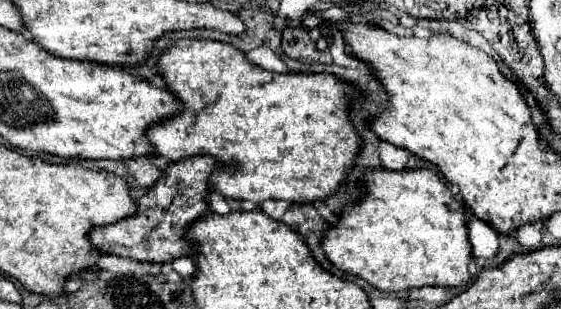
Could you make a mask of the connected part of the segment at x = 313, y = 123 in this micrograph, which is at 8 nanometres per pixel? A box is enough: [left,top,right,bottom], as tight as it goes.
[145,40,361,202]

